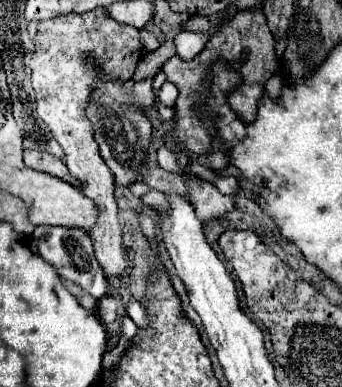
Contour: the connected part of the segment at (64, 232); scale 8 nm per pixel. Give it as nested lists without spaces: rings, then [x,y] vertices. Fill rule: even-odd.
[[[36,227],[32,233],[38,253],[56,267],[58,275],[64,281],[72,281],[76,285],[80,285],[84,291],[88,291],[92,297],[102,299],[106,295],[106,283],[104,283],[104,273],[100,263],[96,263],[94,251],[92,251],[92,243],[86,231],[80,229],[64,229],[64,227]]]

